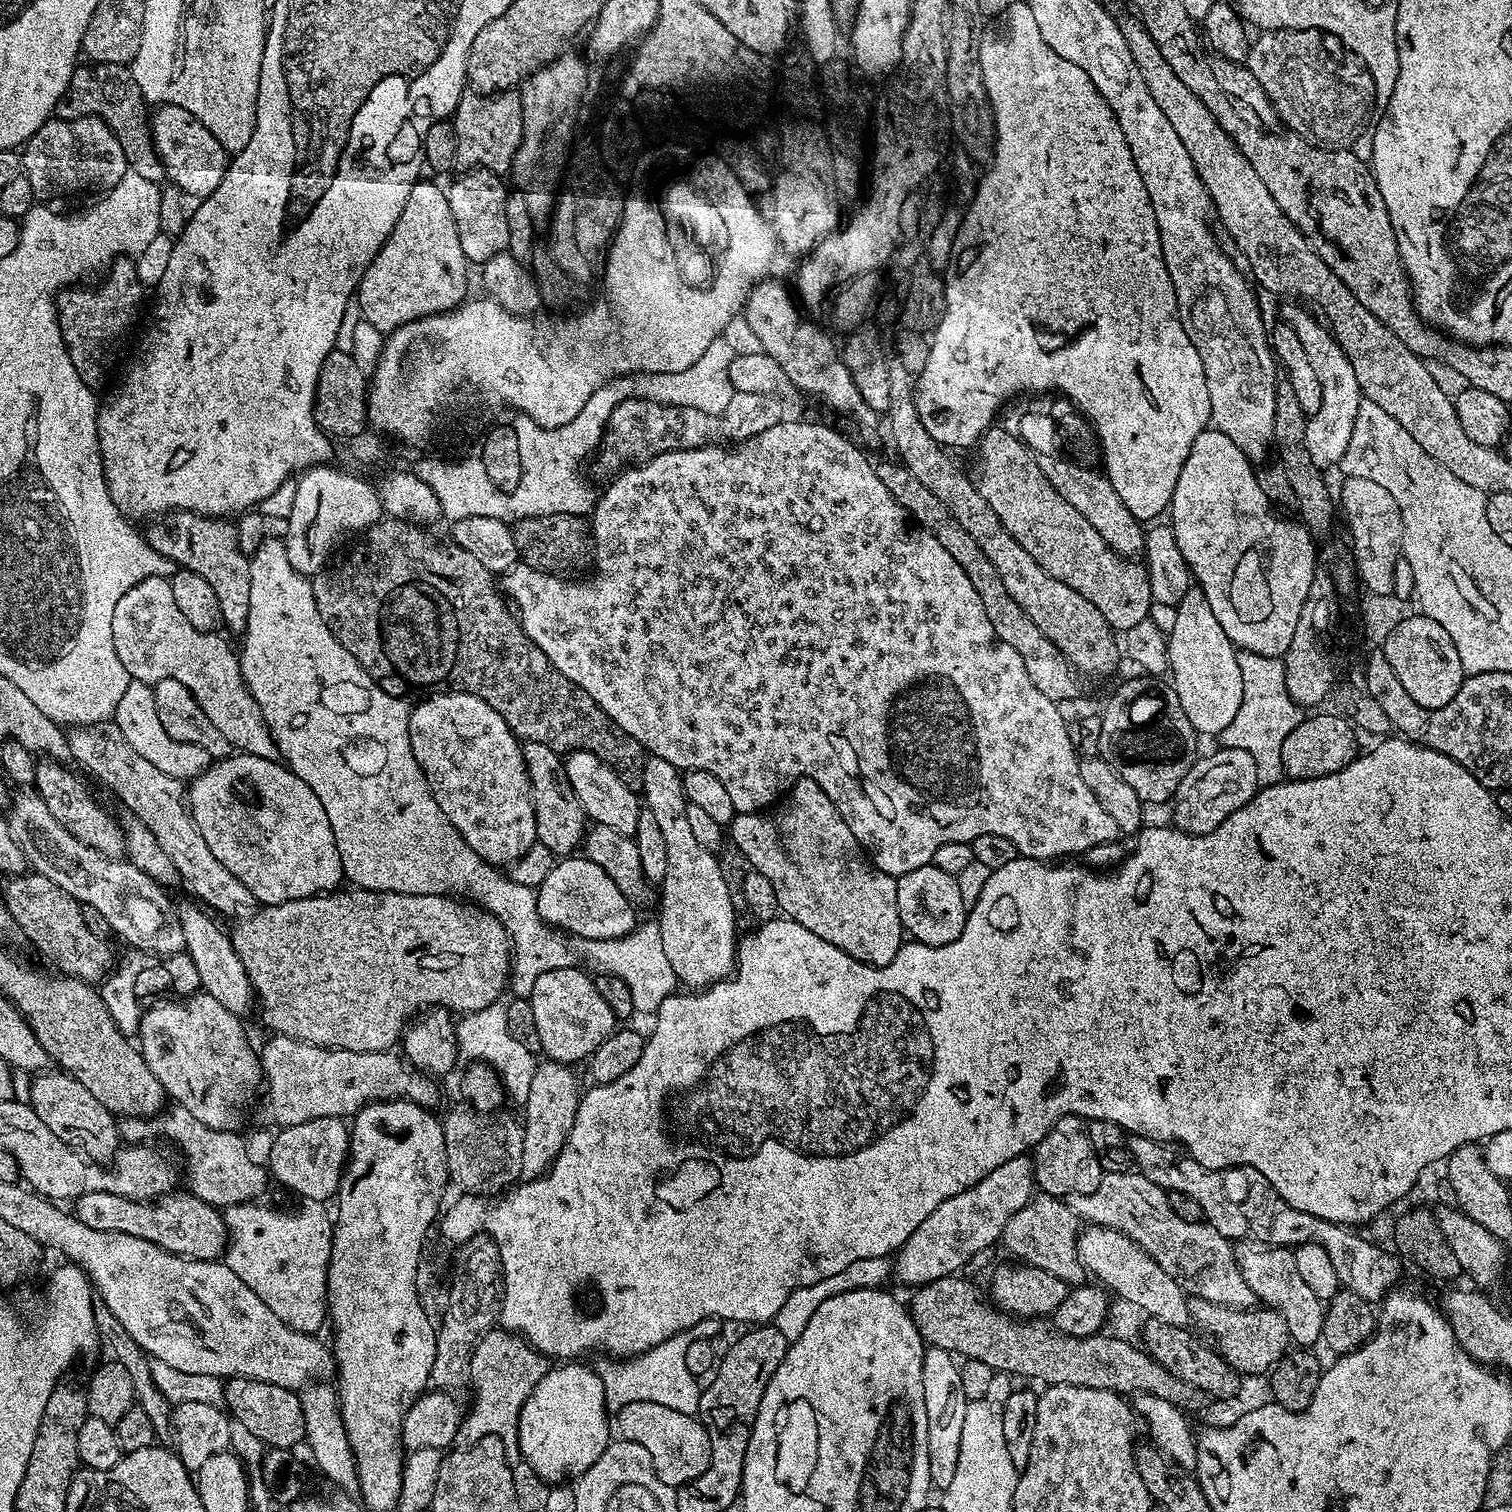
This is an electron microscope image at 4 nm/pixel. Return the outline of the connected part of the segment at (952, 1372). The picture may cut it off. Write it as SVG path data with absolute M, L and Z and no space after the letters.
M925 1347L922 1362L922 1394L926 1398L926 1438L930 1458L930 1478L933 1489L943 1490L950 1486L958 1464L958 1450L962 1442L962 1421L970 1399L964 1393L964 1380L960 1377L957 1357L941 1348Z

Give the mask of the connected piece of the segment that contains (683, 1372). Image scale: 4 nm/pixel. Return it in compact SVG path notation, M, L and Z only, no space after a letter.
M699 1327L687 1328L685 1332L679 1332L666 1342L654 1346L649 1352L631 1358L616 1359L604 1358L604 1375L601 1381L606 1394L607 1405L620 1409L630 1402L642 1401L646 1395L642 1390L652 1386L652 1401L664 1405L666 1390L668 1390L668 1408L678 1412L695 1415L700 1408L700 1394L702 1391L699 1379L690 1374L686 1366L686 1349L690 1342L701 1339L702 1332Z

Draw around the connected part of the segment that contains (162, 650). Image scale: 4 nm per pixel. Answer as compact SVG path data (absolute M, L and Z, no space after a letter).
M151 576L138 586L130 586L122 598L118 598L118 606L114 606L114 650L118 654L118 662L127 670L132 680L141 680L144 684L154 685L162 679L173 679L186 686L186 690L196 699L202 708L202 714L210 718L214 730L232 744L237 753L245 756L257 756L267 760L276 760L278 753L276 743L264 721L258 702L248 689L248 683L240 673L239 655L223 640L223 635L215 632L199 632L186 622L182 610L174 603L172 581L166 576Z

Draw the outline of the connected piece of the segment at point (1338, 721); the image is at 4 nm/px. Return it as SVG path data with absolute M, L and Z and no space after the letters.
M1319 712L1305 715L1300 724L1294 726L1290 734L1286 734L1286 742L1282 742L1282 766L1285 777L1289 780L1313 780L1334 774L1358 755L1357 729L1343 715L1340 717L1332 712Z

